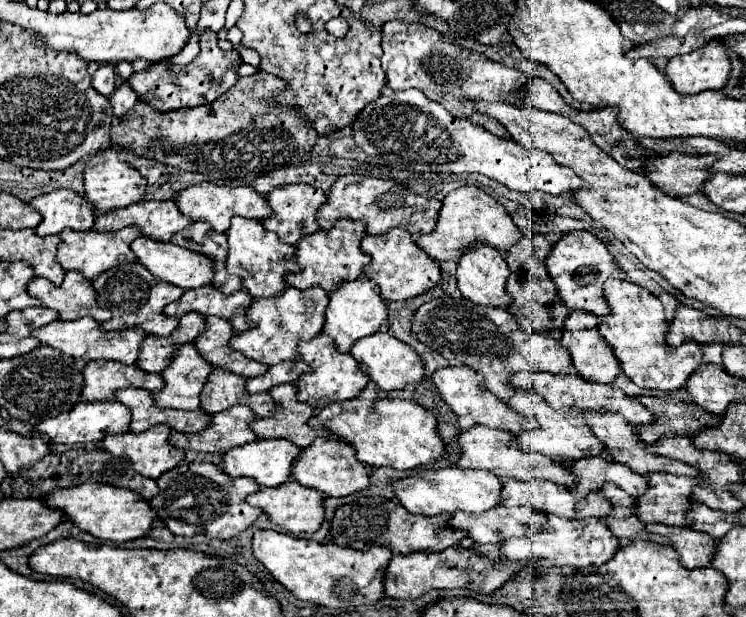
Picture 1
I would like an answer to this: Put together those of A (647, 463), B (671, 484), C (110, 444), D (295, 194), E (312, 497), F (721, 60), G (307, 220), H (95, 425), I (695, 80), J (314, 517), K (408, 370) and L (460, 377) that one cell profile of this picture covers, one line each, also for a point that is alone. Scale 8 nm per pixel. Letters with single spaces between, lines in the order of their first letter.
A
B
C
D G
E J
F I
H
K
L

